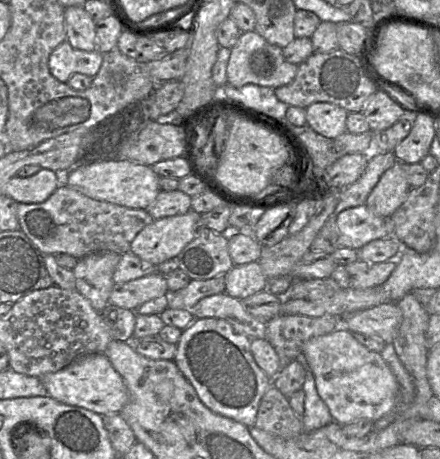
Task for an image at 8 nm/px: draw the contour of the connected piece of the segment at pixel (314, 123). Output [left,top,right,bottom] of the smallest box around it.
[305,102,348,139]

